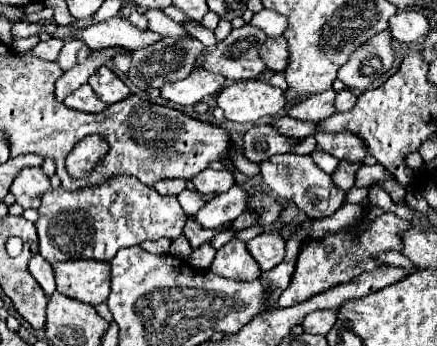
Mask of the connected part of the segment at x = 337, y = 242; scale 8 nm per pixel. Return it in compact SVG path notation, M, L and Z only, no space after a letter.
M383 213L381 217L377 217L371 227L367 231L361 233L359 239L355 239L351 233L359 227L355 225L353 229L347 229L345 233L337 233L337 237L329 237L329 241L321 241L321 245L305 245L305 249L301 249L299 259L297 259L297 269L293 275L293 281L289 283L289 287L279 295L277 299L277 307L291 307L295 303L301 303L309 297L313 297L315 293L321 293L333 285L339 285L341 281L353 281L353 277L379 267L381 263L377 263L373 259L373 255L381 253L381 251L389 251L389 249L401 249L401 237L397 231L407 229L411 223L399 219L393 213Z

